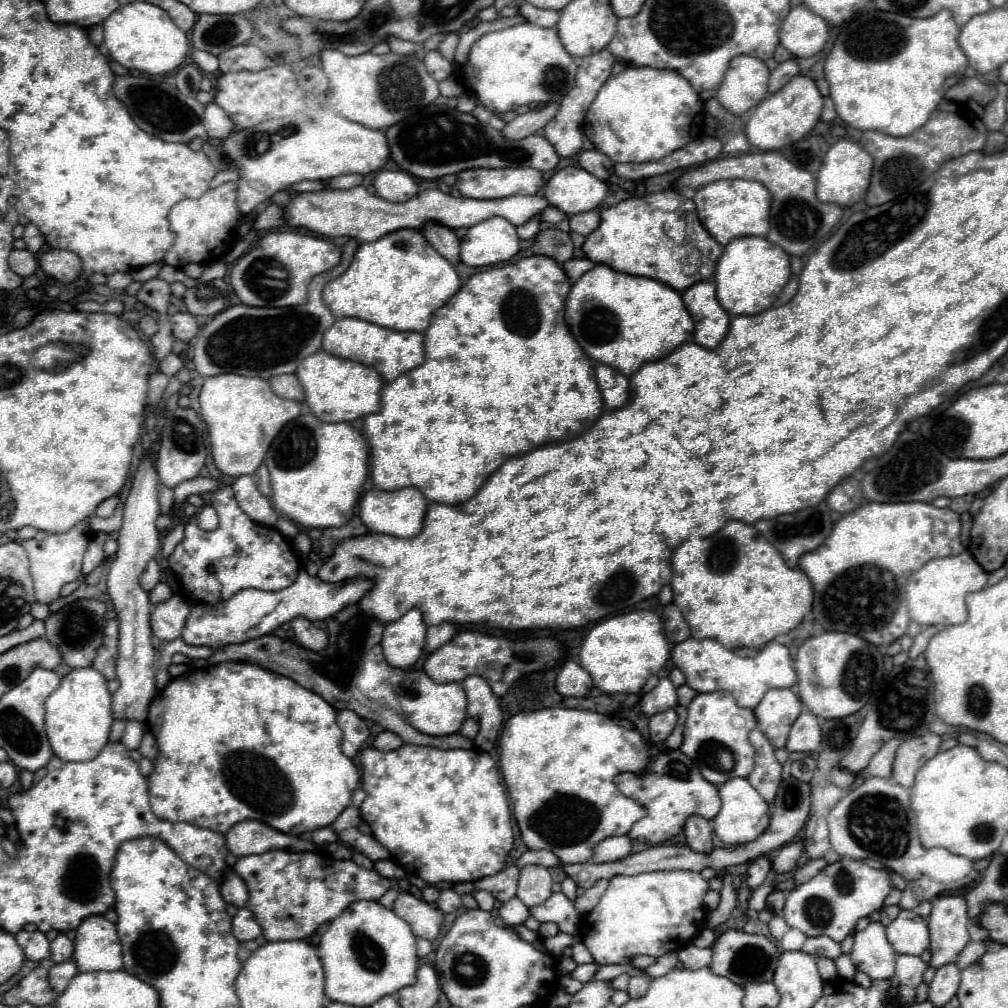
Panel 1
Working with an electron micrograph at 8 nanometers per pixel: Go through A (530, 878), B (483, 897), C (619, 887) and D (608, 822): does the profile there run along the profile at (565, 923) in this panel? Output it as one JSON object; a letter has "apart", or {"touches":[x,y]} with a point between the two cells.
{"A":{"touches":[543,902]},"B":"apart","C":{"touches":[578,925]},"D":"apart"}

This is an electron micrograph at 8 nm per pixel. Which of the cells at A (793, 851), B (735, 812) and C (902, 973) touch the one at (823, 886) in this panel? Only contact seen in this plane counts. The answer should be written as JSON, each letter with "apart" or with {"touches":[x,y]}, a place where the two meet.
{"A":"apart","B":"apart","C":"apart"}

